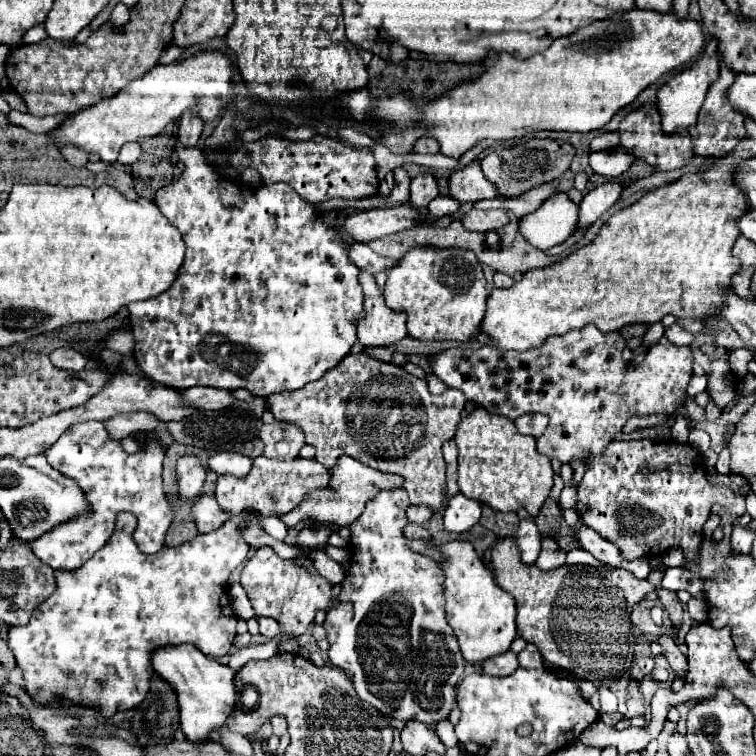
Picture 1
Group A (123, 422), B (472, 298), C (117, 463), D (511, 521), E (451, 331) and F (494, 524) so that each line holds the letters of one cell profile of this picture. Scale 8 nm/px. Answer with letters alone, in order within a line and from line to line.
A
B E
C
D F

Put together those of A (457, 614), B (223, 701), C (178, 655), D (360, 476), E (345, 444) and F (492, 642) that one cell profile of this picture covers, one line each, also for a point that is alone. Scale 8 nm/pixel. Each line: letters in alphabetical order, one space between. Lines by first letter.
A F
B C
D
E

